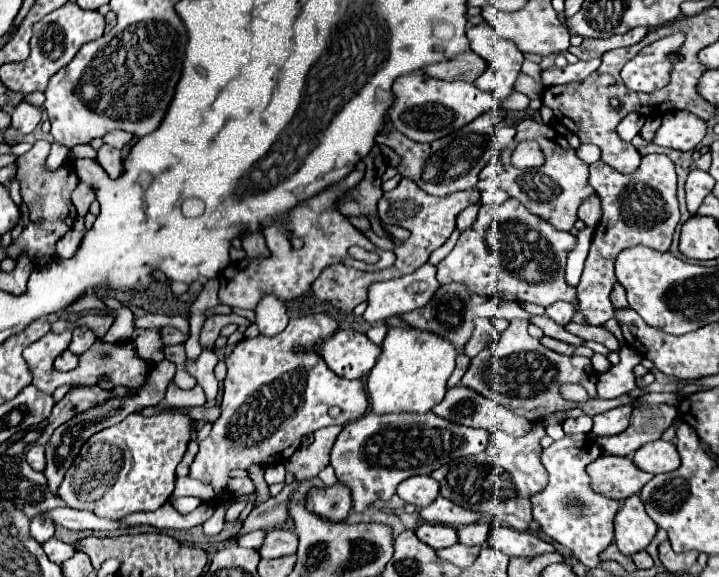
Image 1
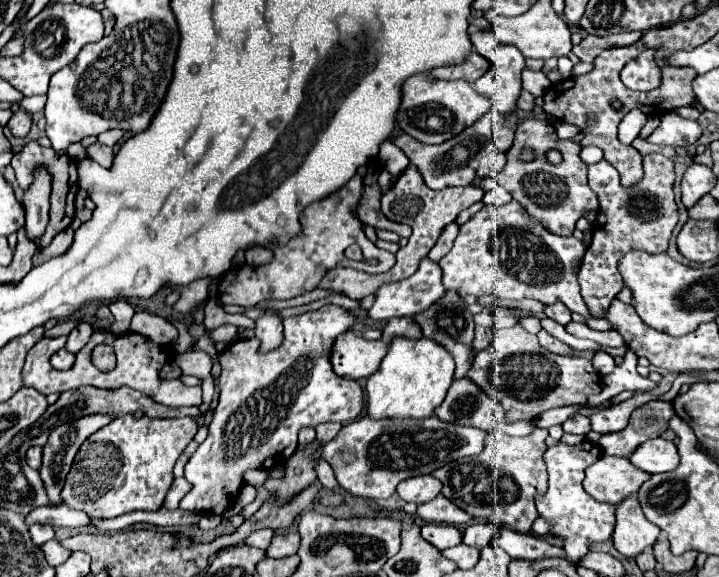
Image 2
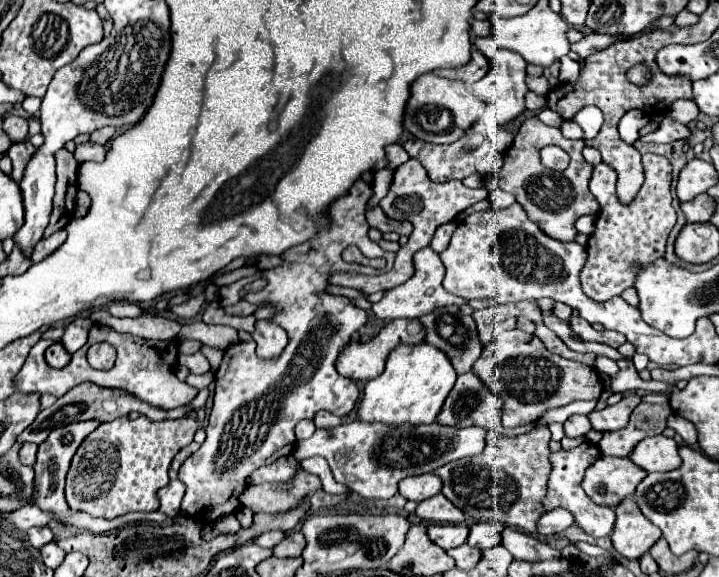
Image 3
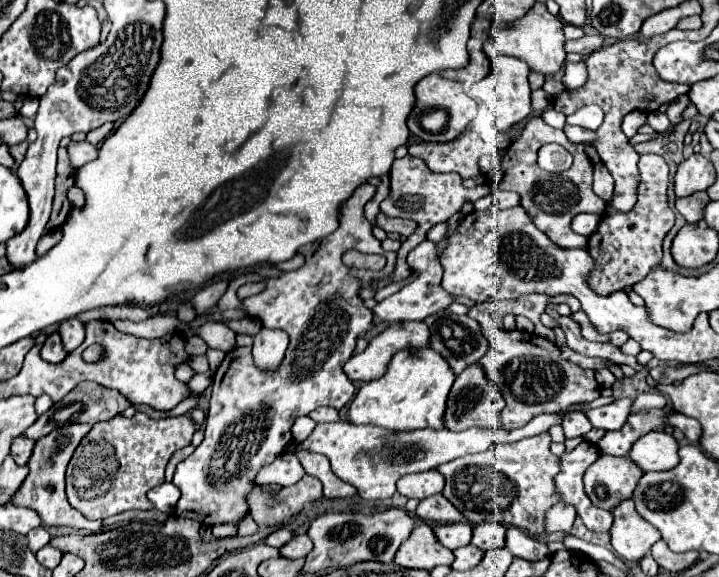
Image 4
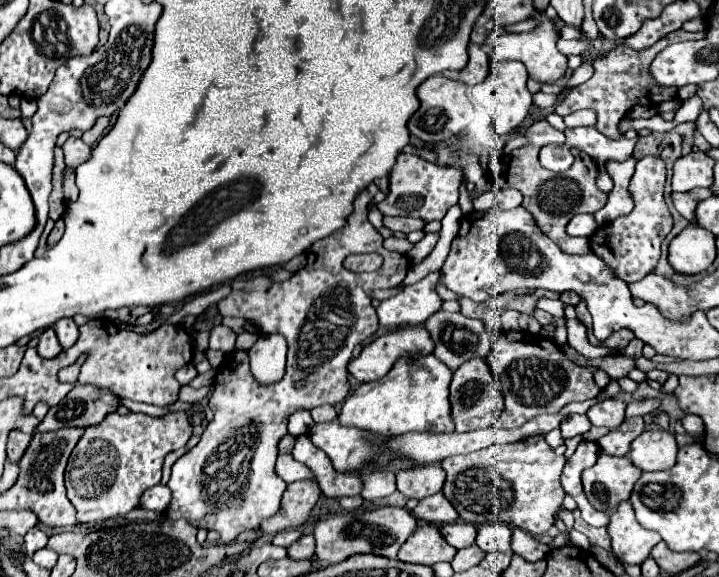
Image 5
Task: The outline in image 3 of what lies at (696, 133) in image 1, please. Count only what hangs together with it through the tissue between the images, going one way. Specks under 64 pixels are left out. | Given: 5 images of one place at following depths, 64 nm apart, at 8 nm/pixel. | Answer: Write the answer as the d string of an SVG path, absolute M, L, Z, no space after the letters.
M664 118L664 122L660 124L658 130L654 130L652 134L646 134L639 137L641 142L674 142L680 138L688 138L688 128L684 124L678 124L670 118Z

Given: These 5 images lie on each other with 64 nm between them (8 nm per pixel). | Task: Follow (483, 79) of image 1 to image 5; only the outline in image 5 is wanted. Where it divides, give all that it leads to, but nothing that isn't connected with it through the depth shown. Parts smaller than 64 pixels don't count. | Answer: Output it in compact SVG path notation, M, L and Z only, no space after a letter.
M496 62L490 68L490 74L486 76L484 82L472 86L472 96L476 98L478 104L482 104L494 120L494 130L500 138L506 138L514 128L522 124L522 120L528 116L528 108L532 104L532 96L526 90L526 68L524 64L518 62Z

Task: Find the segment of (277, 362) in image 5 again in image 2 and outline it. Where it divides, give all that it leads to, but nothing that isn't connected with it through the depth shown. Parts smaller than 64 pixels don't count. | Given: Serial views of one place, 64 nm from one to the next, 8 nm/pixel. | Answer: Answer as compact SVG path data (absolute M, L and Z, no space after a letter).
M268 310L264 316L260 316L256 320L256 328L254 328L256 338L260 340L260 352L270 352L276 350L284 338L282 338L282 322L276 316L274 310Z

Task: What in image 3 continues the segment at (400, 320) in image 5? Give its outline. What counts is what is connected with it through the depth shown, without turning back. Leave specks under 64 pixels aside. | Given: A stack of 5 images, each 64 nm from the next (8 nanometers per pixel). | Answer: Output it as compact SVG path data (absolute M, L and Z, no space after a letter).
M430 246L428 248L422 248L420 252L416 252L416 256L412 256L412 262L414 262L414 268L416 268L414 276L408 282L396 286L392 290L388 290L386 296L372 306L374 314L380 320L418 318L418 316L426 316L428 312L434 312L436 308L442 308L442 306L450 306L453 304L460 306L468 302L466 299L454 296L442 288L444 264L442 264L440 256Z

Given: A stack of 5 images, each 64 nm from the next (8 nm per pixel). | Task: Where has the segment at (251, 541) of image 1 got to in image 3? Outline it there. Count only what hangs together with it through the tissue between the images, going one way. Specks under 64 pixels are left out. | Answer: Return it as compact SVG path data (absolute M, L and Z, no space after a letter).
M266 532L260 538L256 538L256 544L262 548L274 548L278 540L284 540L284 532Z

